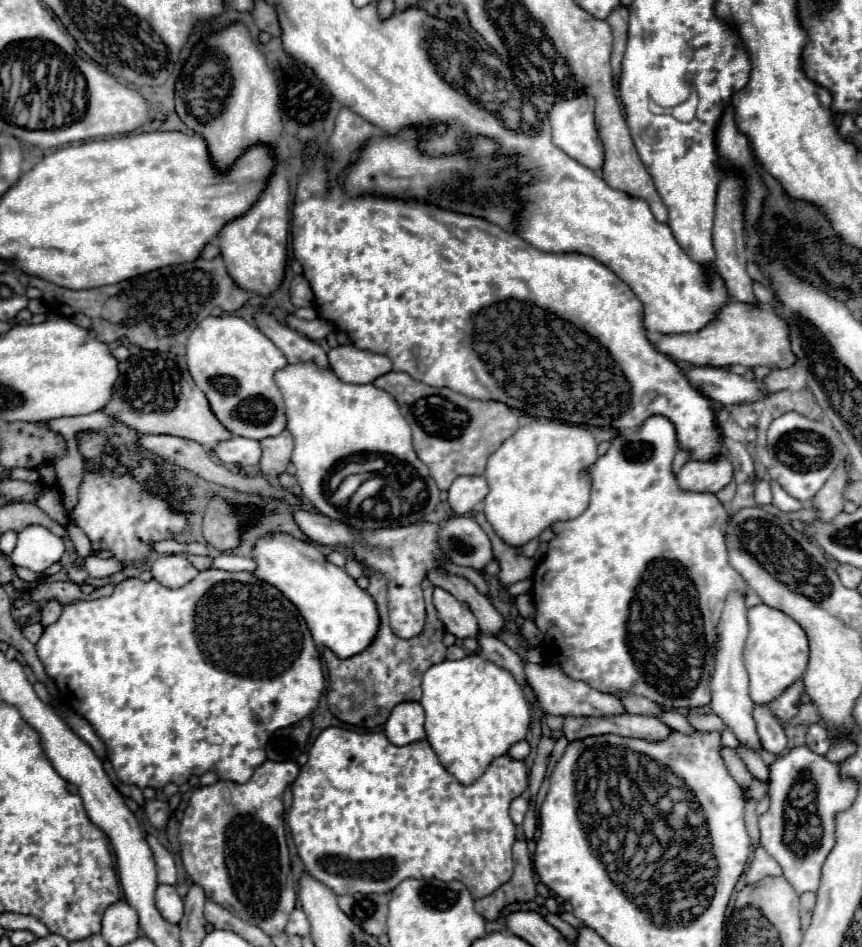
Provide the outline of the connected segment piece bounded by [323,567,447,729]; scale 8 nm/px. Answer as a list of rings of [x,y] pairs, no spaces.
[[[363,567],[363,571],[369,579],[367,593],[377,603],[379,631],[377,631],[373,643],[365,651],[361,651],[353,657],[347,657],[347,659],[339,659],[331,649],[325,649],[323,659],[325,659],[327,671],[329,671],[327,705],[329,705],[331,713],[343,723],[375,729],[375,727],[385,725],[391,709],[397,703],[421,699],[421,677],[431,665],[445,661],[447,647],[441,641],[445,629],[441,627],[441,621],[437,619],[437,613],[433,611],[431,597],[433,597],[435,587],[431,585],[429,579],[423,579],[423,595],[425,595],[425,609],[427,609],[425,627],[419,635],[415,635],[411,639],[401,639],[389,627],[387,579],[385,579],[385,575],[371,569],[371,567]]]

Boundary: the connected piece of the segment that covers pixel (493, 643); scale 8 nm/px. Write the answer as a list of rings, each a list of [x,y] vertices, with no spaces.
[[[477,633],[477,643],[479,643],[479,651],[481,651],[481,655],[485,655],[489,661],[493,661],[493,663],[497,663],[499,667],[505,667],[505,669],[509,669],[511,673],[513,673],[513,677],[517,679],[517,683],[521,683],[527,691],[529,691],[529,687],[527,687],[527,683],[525,683],[525,673],[521,671],[521,657],[513,651],[513,649],[509,649],[499,637],[495,637],[495,635],[485,635],[485,633]]]

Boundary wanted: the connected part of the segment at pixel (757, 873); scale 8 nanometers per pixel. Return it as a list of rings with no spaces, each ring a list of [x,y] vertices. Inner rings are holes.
[[[757,845],[753,861],[747,869],[745,881],[747,883],[757,883],[757,879],[763,879],[765,875],[781,875],[781,867],[761,845]]]

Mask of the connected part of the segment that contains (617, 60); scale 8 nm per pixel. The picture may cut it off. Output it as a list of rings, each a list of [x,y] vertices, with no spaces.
[[[619,5],[607,19],[607,23],[613,29],[611,67],[613,67],[615,81],[619,81],[619,77],[621,77],[621,61],[623,61],[623,53],[625,53],[625,45],[627,45],[627,19],[629,19],[629,11],[623,5]]]

